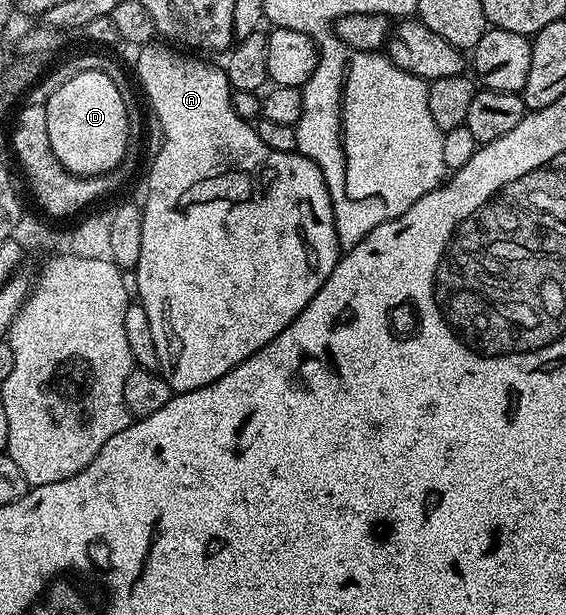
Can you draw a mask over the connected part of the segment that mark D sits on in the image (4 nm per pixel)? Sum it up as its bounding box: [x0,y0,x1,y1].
[45,68,130,176]

